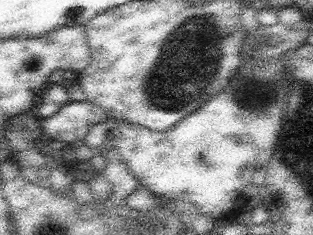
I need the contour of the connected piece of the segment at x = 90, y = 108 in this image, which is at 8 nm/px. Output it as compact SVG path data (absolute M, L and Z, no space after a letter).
M87 99L83 102L70 100L57 114L41 120L46 146L83 141L92 126L107 119L106 110L101 106Z

